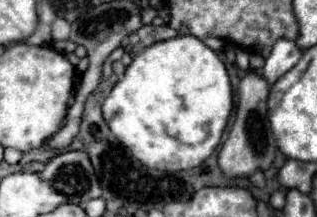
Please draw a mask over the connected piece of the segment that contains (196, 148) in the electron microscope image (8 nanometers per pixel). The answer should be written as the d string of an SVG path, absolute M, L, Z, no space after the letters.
M177 35L159 41L135 55L123 77L103 101L103 117L111 133L135 159L157 171L183 171L201 165L217 149L231 109L233 91L227 69L217 53L195 35Z

